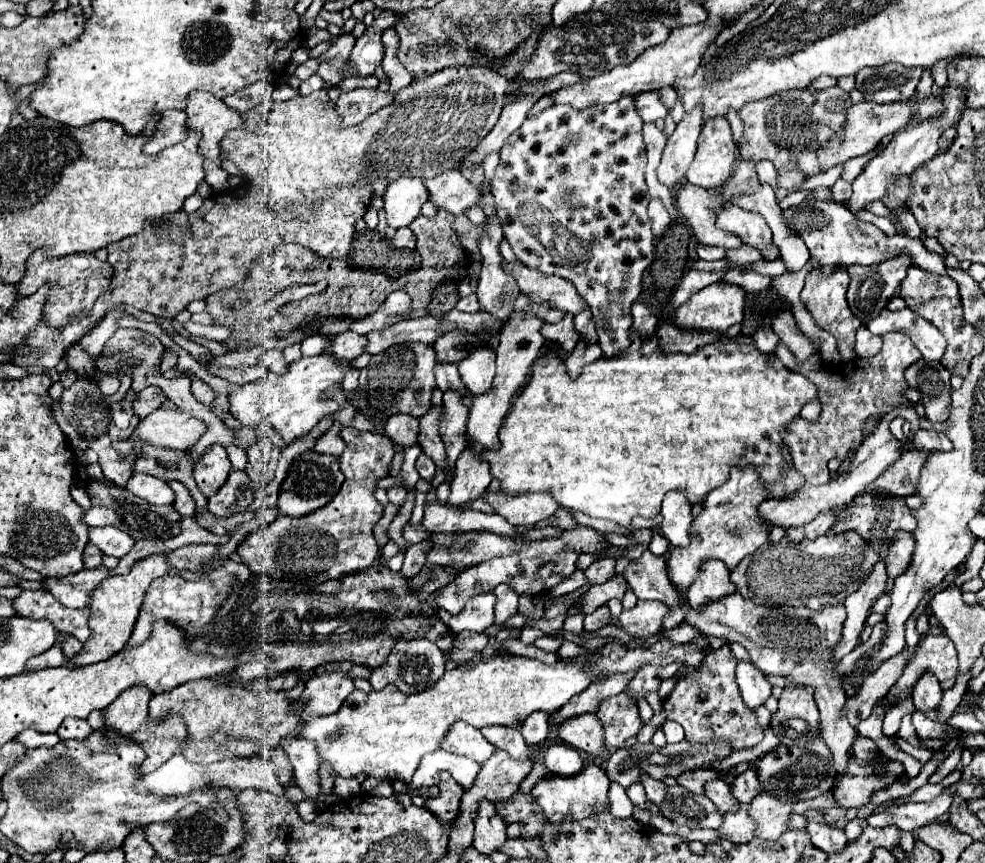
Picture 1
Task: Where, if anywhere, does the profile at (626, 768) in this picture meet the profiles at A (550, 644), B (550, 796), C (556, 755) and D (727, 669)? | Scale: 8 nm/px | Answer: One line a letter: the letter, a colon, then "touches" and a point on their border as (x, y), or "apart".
A: apart
B: touches (605, 775)
C: apart
D: touches (711, 741)

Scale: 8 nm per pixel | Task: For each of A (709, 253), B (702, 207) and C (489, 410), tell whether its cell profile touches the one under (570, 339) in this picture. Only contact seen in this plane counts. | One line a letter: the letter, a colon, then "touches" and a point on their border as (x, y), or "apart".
A: apart
B: apart
C: touches (543, 334)

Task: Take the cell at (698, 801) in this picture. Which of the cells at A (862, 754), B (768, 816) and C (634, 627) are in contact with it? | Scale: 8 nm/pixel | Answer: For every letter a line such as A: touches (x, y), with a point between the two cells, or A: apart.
A: apart
B: apart
C: apart

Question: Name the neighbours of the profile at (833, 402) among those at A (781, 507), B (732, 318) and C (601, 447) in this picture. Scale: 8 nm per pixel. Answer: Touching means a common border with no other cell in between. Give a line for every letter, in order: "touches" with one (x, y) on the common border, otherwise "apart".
A: touches (896, 408)
B: apart
C: touches (798, 373)

